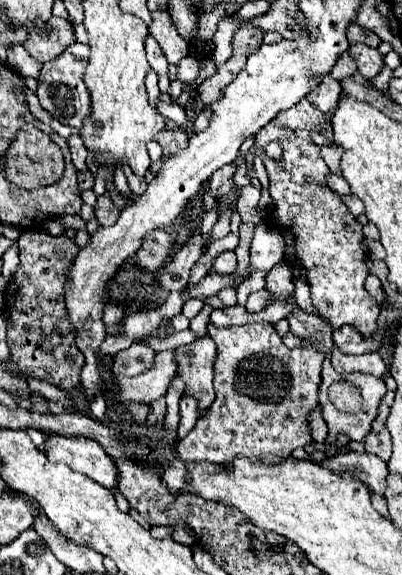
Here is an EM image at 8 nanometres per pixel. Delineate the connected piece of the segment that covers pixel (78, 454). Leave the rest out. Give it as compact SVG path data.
M43 432L45 436L45 454L51 462L63 462L67 464L73 472L79 472L79 474L85 474L89 476L91 480L99 482L101 486L105 488L113 488L115 486L115 480L117 480L117 468L115 468L115 462L107 456L105 448L91 440L91 438L67 438L67 436L57 436L53 432Z

